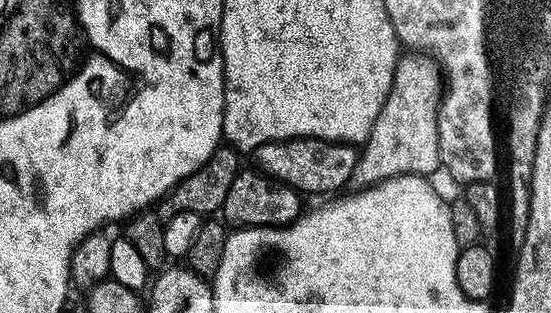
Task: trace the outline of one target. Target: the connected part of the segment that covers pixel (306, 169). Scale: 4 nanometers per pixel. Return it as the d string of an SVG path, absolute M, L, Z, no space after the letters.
M303 138L300 140L273 140L272 142L268 142L267 144L261 144L260 147L255 148L252 153L252 159L255 160L257 171L261 172L263 176L270 176L273 180L280 181L281 184L287 184L288 186L292 186L296 189L300 194L307 194L306 192L334 192L337 193L339 190L337 188L342 188L347 183L348 185L351 183L352 177L354 175L354 168L358 164L360 152L357 147L353 144L343 144L341 142L335 142L332 140L312 140L309 138Z

